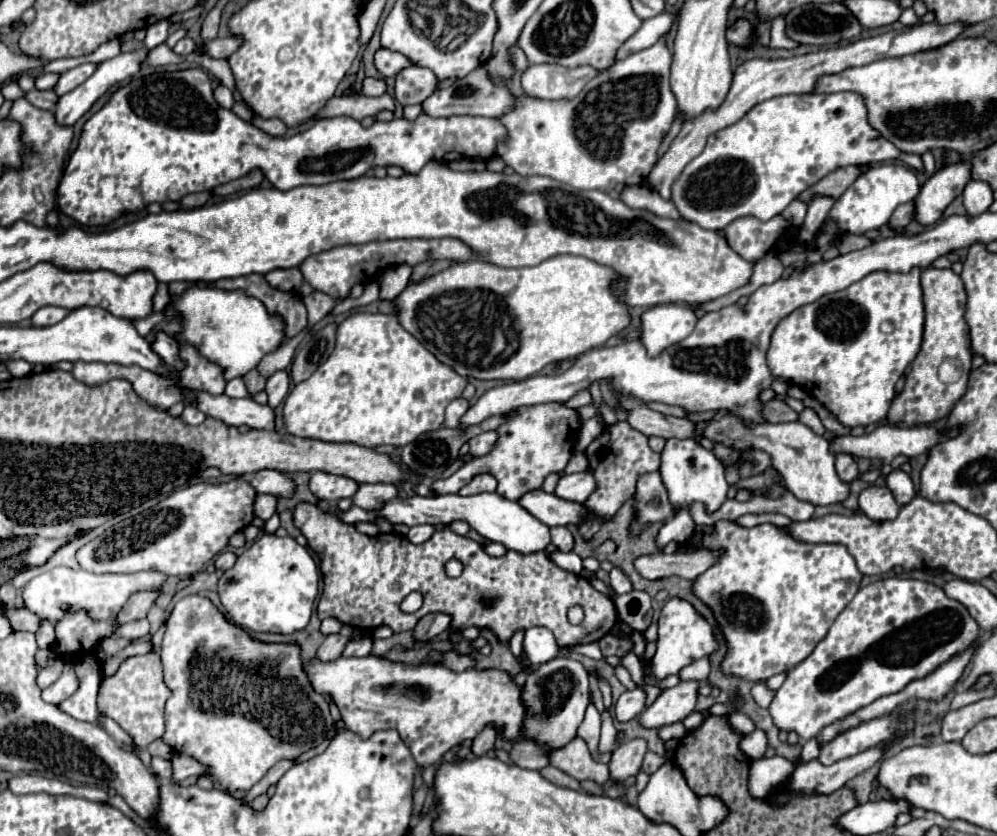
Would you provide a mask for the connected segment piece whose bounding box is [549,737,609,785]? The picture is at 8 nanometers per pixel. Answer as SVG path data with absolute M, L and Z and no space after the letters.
M575 737L571 739L571 743L563 745L563 749L555 749L555 753L549 753L549 761L553 767L565 771L577 781L589 779L589 781L603 785L609 779L607 765L597 763L591 757L587 743L581 737Z

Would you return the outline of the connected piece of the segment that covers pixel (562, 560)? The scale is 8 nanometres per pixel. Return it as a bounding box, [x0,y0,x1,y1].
[551,551,583,573]

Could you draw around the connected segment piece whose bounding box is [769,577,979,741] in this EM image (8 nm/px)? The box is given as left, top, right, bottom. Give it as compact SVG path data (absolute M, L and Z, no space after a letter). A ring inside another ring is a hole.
M881 579L861 587L853 601L839 613L823 641L813 653L787 673L781 691L769 705L775 725L783 731L797 731L803 741L815 737L823 727L847 717L877 697L901 691L909 681L925 677L955 653L967 649L979 637L979 625L965 607L949 599L941 587L917 579Z

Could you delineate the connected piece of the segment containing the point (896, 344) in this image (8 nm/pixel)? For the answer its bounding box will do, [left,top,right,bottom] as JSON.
[767,269,923,427]

